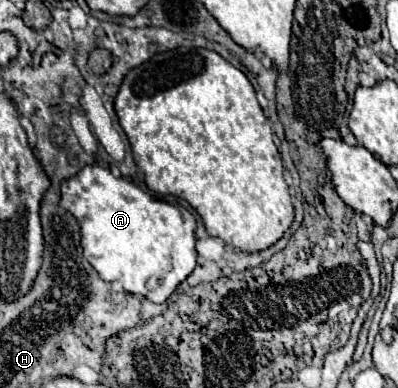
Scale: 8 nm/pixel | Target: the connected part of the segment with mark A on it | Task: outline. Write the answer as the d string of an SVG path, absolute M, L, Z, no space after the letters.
M85 166L77 176L65 180L61 184L59 206L67 208L81 224L83 256L87 258L87 262L99 272L105 282L119 282L129 294L139 294L155 304L163 304L197 268L197 222L193 214L187 208L153 198L149 192L141 190L125 178L115 178L109 168Z

